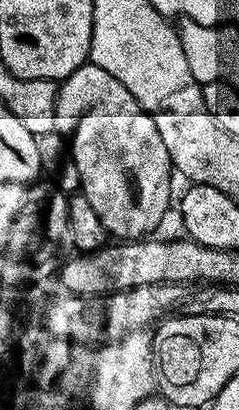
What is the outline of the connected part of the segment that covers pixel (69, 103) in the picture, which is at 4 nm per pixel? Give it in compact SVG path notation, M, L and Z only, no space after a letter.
M84 63L64 77L59 85L55 128L69 138L71 158L73 163L77 163L79 172L81 196L89 199L108 235L120 242L150 238L154 234L151 232L173 209L173 166L169 151L165 151L165 143L161 140L161 131L157 131L157 123L153 123L151 114L139 106L137 99L133 99L133 95L129 95L129 91L125 91L113 75L109 75L109 71L101 71L101 67Z

